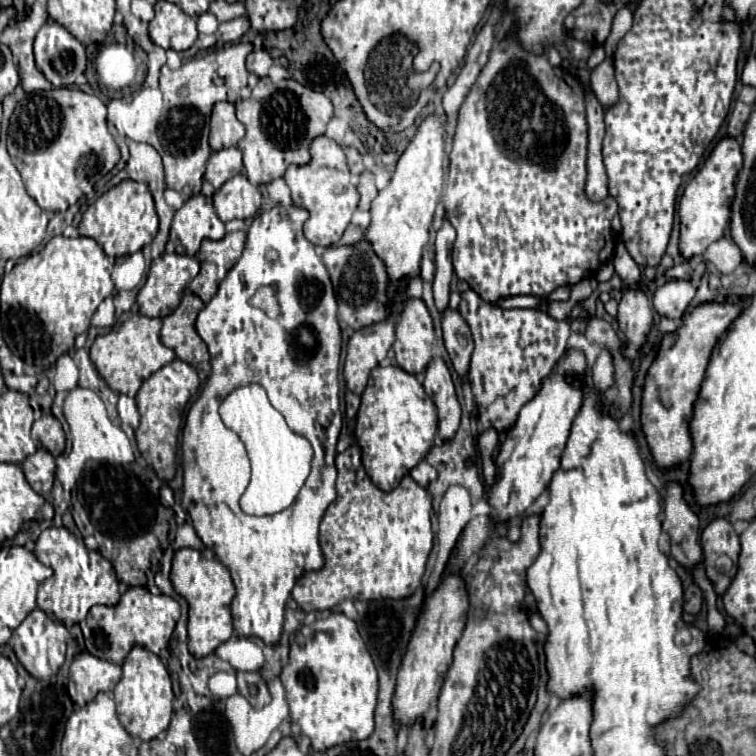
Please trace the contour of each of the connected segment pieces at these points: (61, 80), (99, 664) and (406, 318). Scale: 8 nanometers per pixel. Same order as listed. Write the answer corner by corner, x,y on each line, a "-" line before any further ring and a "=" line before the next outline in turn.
47,22
35,36
35,62
55,88
73,86
87,66
85,46
63,26
=
81,652
70,666
67,692
75,704
83,707
97,696
97,692
113,690
119,678
121,666
=
409,298
403,306
399,324
395,328
393,352
397,364
409,374
423,372
431,362
433,342
433,322
425,302

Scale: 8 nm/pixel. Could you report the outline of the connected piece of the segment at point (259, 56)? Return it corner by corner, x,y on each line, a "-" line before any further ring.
255,50
247,56
247,70
259,78
267,76
267,70
271,64
273,64
273,60
267,50

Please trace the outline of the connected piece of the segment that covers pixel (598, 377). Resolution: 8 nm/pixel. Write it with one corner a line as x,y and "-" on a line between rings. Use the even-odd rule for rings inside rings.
603,350
595,364
591,366
591,378
593,378
593,388
599,392
605,392
607,388
613,386
613,362
609,350

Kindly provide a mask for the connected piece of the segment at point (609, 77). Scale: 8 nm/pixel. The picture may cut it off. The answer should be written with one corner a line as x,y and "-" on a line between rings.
605,58
599,66
591,70
591,90
595,92
597,100
603,106
615,104
617,102
617,82
615,82
615,72
613,72
613,60

